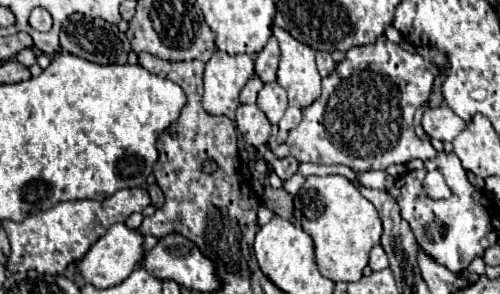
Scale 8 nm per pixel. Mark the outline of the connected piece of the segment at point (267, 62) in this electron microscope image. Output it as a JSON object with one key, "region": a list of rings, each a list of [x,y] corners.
{"region":[[[272,35],[266,43],[266,47],[258,53],[256,57],[256,75],[262,79],[262,83],[272,83],[276,81],[276,71],[278,71],[278,61],[280,61],[280,49],[278,41]]]}

